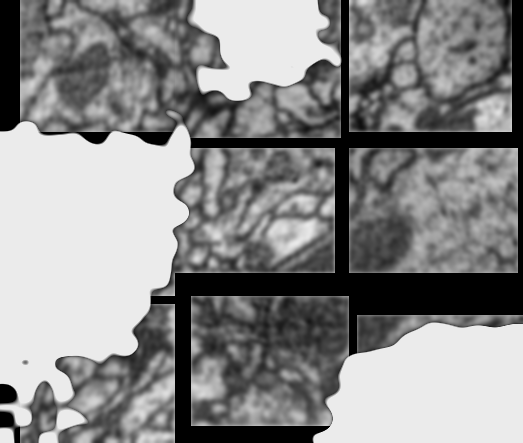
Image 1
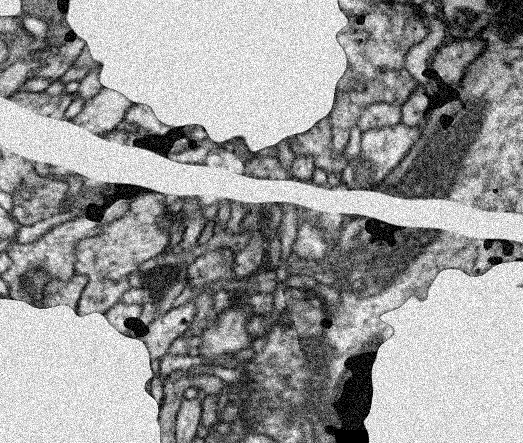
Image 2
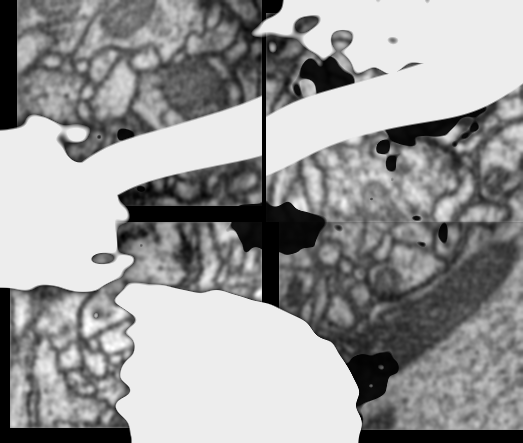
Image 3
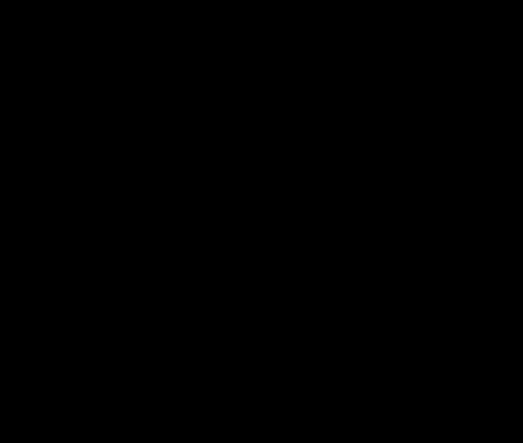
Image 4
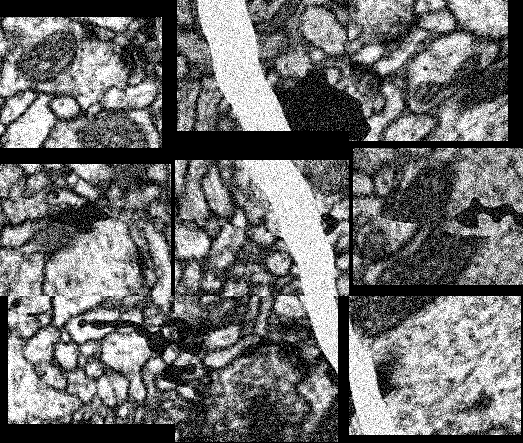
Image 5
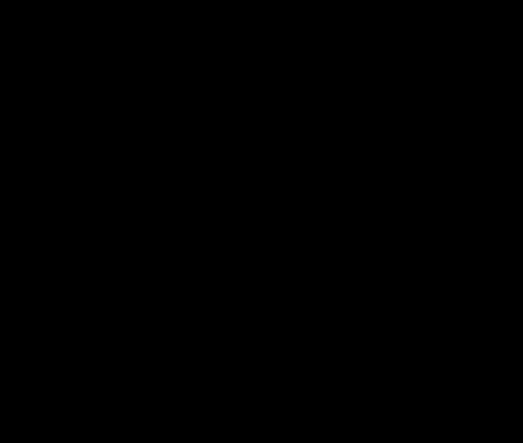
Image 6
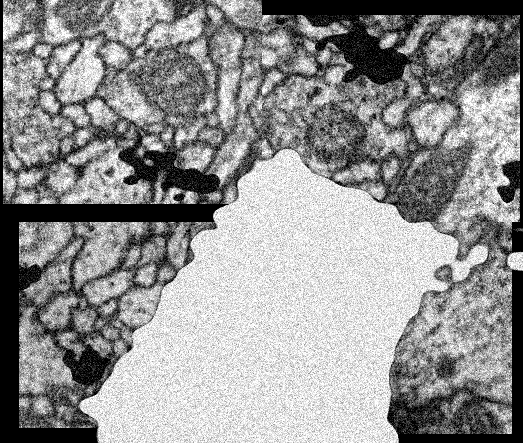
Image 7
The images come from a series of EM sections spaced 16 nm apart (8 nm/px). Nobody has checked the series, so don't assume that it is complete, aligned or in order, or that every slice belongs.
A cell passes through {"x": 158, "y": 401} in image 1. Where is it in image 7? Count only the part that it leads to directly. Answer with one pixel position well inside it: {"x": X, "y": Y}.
{"x": 144, "y": 310}

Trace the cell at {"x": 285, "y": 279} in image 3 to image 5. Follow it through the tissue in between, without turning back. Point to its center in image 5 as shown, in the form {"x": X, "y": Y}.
{"x": 236, "y": 291}

